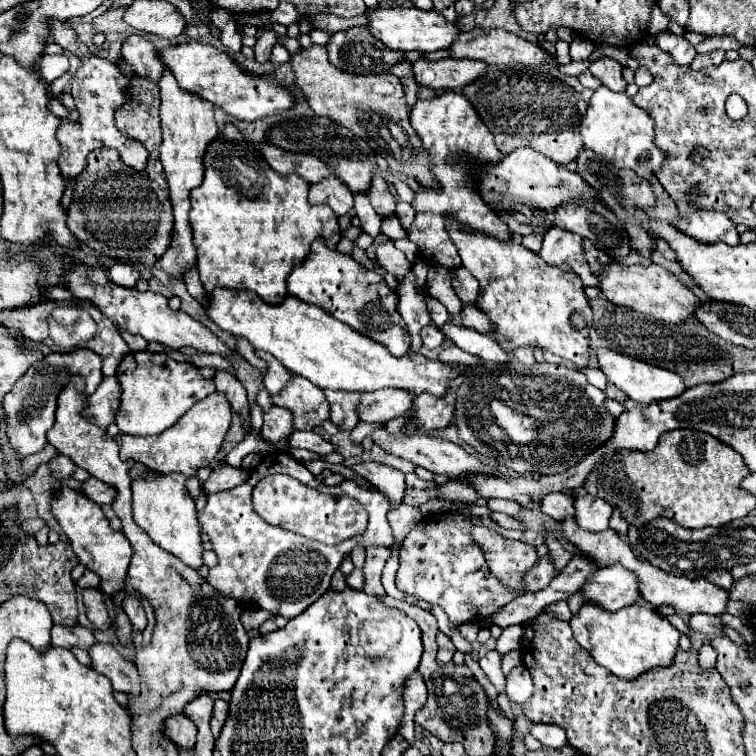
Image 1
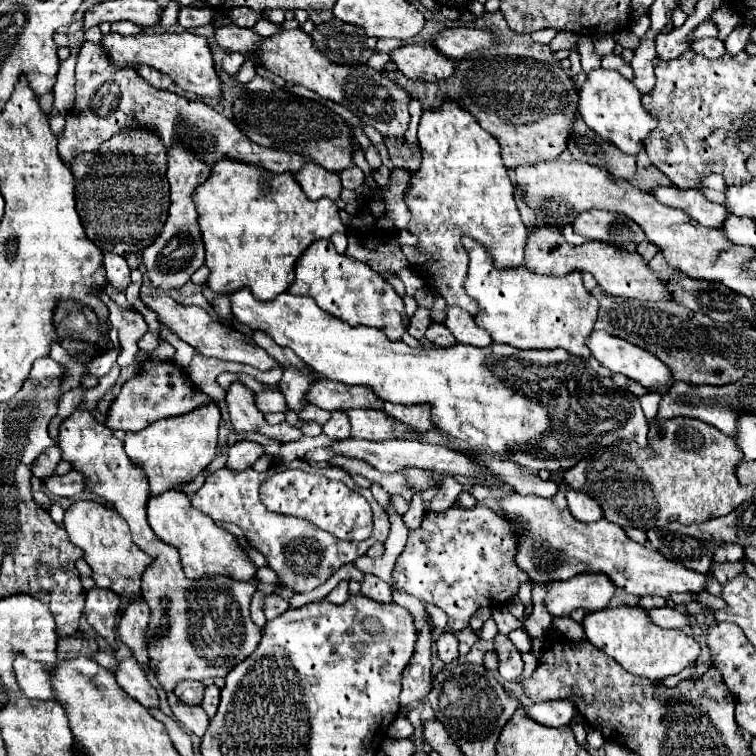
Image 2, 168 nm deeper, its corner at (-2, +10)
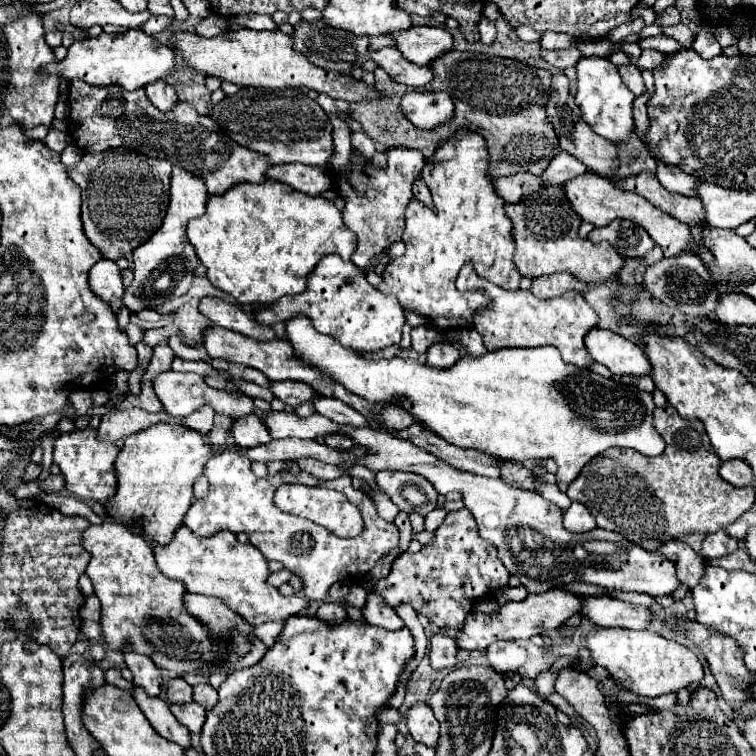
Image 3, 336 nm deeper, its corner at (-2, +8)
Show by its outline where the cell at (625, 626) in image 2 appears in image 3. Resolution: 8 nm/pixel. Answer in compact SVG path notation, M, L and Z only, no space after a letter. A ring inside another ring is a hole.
M591 630L587 648L591 658L580 659L578 668L587 671L591 665L603 666L613 680L621 682L635 696L657 698L703 680L703 666L689 648L649 630Z

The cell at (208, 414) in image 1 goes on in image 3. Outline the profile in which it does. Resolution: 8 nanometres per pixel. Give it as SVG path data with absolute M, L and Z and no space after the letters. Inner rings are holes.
M157 424L149 430L143 430L141 434L135 434L133 438L125 440L125 446L121 448L117 460L115 460L115 472L117 472L117 490L115 496L109 498L105 512L107 516L117 518L119 524L139 524L141 534L159 544L167 546L173 540L175 530L183 524L185 512L189 510L193 502L193 482L197 476L203 474L205 462L211 458L213 450L205 444L205 438L189 428L183 426L171 426L171 424Z

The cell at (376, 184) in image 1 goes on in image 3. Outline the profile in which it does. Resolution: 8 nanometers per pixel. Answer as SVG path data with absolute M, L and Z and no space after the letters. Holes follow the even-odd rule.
M351 132L351 146L365 158L371 158L375 154L373 140L365 132Z

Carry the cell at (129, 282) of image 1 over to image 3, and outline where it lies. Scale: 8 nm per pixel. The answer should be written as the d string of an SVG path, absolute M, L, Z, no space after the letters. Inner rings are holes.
M101 258L91 270L89 270L89 288L93 294L97 294L101 300L109 302L111 308L121 306L121 294L123 294L123 284L121 284L121 270L113 260Z

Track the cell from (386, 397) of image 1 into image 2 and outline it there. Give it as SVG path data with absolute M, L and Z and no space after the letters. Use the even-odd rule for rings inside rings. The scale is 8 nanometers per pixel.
M317 380L309 390L309 404L333 410L347 410L347 408L383 408L383 400L369 388L361 386L347 386L333 380Z

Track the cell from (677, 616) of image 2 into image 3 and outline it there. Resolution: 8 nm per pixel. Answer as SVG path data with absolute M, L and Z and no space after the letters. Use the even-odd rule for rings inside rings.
M581 596L581 616L599 628L633 628L645 630L653 614L645 606L621 602L609 596Z

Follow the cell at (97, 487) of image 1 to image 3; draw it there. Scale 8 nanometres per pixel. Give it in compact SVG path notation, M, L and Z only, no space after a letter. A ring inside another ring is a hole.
M61 474L59 476L49 476L49 478L39 482L39 488L43 492L61 492L65 488L65 480L61 478Z

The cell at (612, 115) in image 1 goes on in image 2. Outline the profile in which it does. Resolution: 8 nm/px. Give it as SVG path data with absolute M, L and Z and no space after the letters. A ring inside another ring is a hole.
M603 68L589 72L585 86L579 90L579 96L579 112L585 124L625 154L637 156L643 148L645 136L657 126L655 116L651 116L651 112L641 102L641 92L619 72Z

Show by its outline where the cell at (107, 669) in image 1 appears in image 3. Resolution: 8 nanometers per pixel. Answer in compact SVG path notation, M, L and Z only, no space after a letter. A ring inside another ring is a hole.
M135 686L135 702L141 708L141 712L147 716L149 724L155 728L155 732L171 742L177 742L179 746L191 748L191 732L185 730L185 726L181 726L177 722L177 718L171 714L169 704L163 702L161 698L149 698L145 694L145 690L141 690L139 686Z

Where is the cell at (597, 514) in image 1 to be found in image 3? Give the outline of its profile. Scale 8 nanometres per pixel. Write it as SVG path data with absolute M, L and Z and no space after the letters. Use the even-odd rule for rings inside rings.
M573 502L571 508L563 512L563 526L569 532L583 534L595 528L595 518L589 514L589 510L581 502Z

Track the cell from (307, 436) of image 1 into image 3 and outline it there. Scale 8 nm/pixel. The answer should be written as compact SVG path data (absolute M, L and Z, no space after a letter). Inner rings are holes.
M249 414L249 418L239 418L233 424L233 444L237 448L255 448L269 440L269 430L265 430L261 420L253 418L253 414Z

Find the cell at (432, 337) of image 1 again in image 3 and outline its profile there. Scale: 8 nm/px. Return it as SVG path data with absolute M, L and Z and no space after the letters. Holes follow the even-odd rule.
M439 342L437 346L433 346L433 350L427 352L425 364L431 366L431 368L435 368L435 370L447 370L447 368L453 366L459 358L461 358L461 354L459 354L457 346Z

